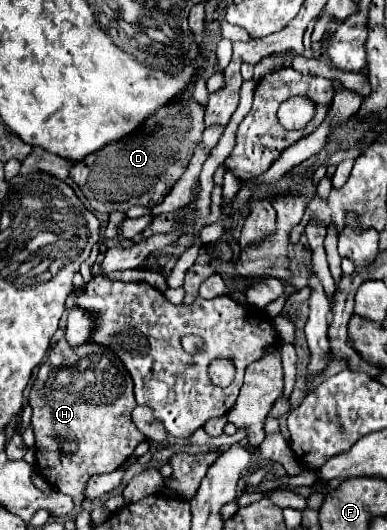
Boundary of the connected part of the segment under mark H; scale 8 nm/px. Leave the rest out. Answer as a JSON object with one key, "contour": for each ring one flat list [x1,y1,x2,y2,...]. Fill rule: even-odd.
{"contour":[[61,338,47,352,47,358,37,372,37,378,29,394,29,402,33,406,33,430,37,450,35,460,39,476,45,478,53,490,59,490,71,496,75,504,81,504,85,500,83,492,87,480,121,468,127,462,127,458,133,456,137,444,145,440,143,432,139,432,131,420,133,406,137,406,133,404,133,400,133,380,127,368,123,368,123,362,115,356,115,352,91,342,71,346,65,338]]}

